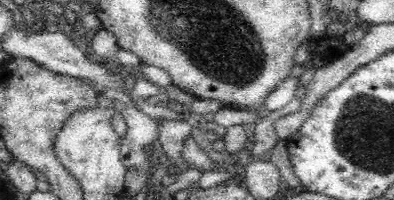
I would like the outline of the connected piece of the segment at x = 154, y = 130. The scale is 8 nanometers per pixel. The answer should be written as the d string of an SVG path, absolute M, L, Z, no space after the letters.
M109 100L109 104L115 108L116 113L121 113L128 129L120 140L123 164L129 170L137 168L143 172L145 168L149 168L149 160L143 150L158 139L158 121L138 111L133 104L125 104L122 100Z

